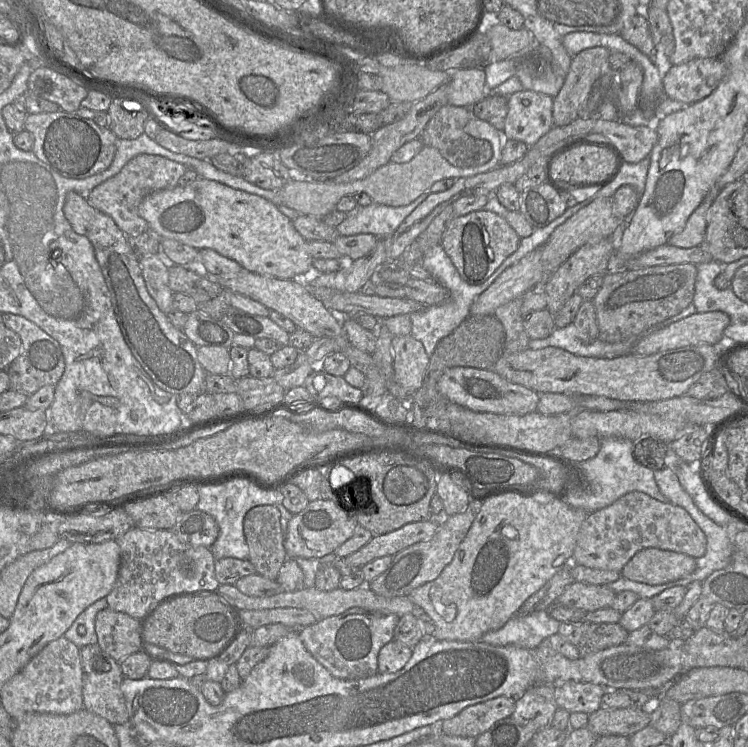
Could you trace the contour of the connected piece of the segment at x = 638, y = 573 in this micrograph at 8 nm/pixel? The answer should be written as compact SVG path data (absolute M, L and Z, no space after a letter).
M659 548L638 551L622 568L623 577L649 585L660 585L690 575L696 568L696 558Z

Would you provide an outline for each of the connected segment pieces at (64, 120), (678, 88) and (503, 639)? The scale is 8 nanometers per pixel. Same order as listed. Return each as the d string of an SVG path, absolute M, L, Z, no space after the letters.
M76 112L28 114L24 128L34 137L32 152L64 177L84 179L105 171L113 162L117 136L108 127L101 127Z
M696 58L672 65L664 74L663 92L676 104L692 104L710 95L727 75L722 58Z
M546 610L528 615L516 614L498 630L485 633L481 641L494 646L537 648L542 641L558 633L560 622L550 617Z

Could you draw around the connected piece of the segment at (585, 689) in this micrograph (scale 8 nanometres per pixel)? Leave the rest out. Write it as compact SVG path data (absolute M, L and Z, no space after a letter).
M565 681L554 684L557 706L569 713L582 712L588 715L597 711L606 689L590 682Z

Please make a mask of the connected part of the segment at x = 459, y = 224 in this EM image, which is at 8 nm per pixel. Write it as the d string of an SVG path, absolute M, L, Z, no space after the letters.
M485 209L454 217L444 231L440 245L463 280L481 284L519 247L520 237L502 216Z

